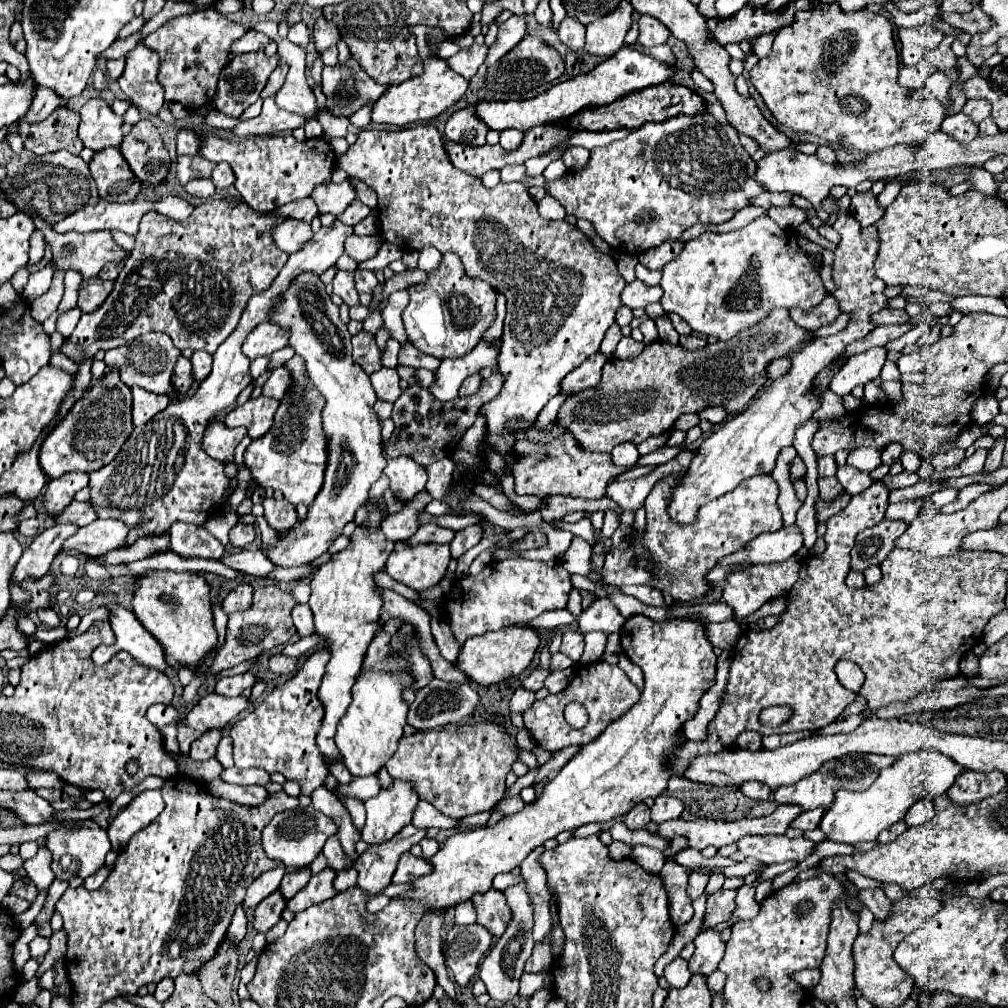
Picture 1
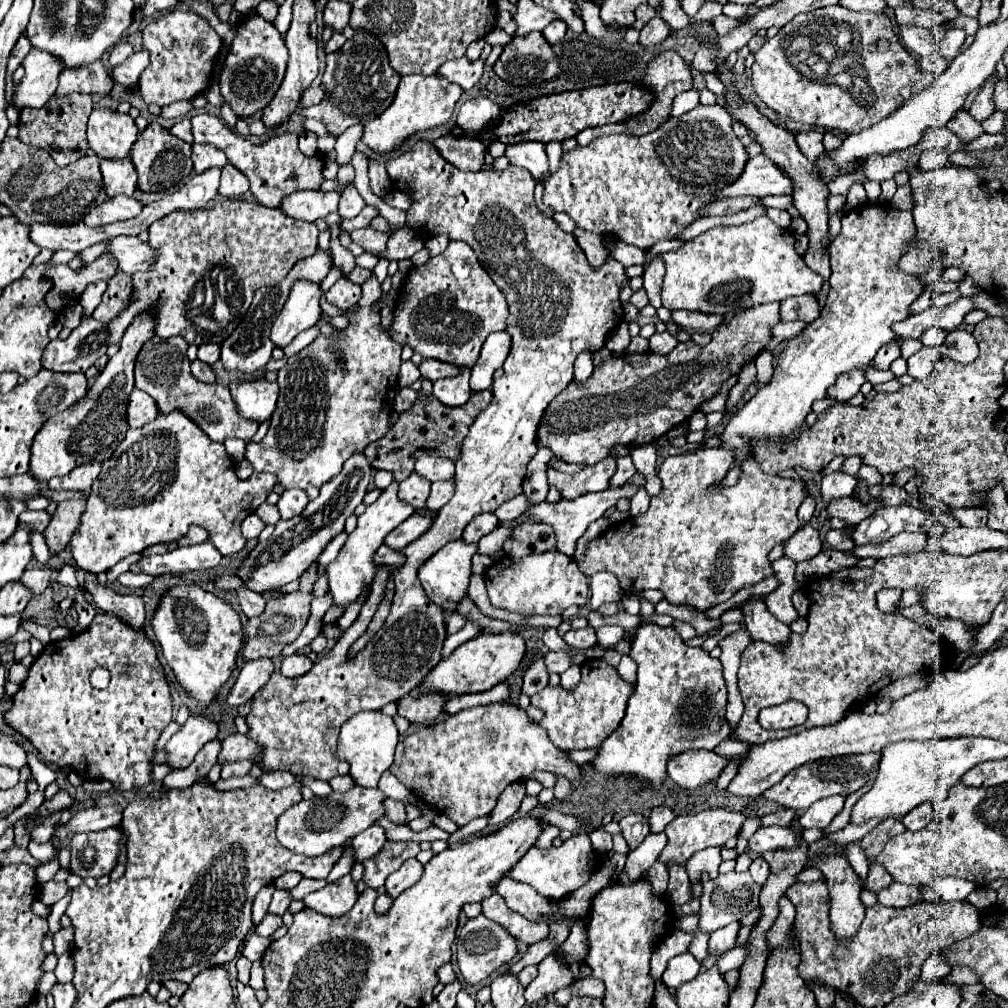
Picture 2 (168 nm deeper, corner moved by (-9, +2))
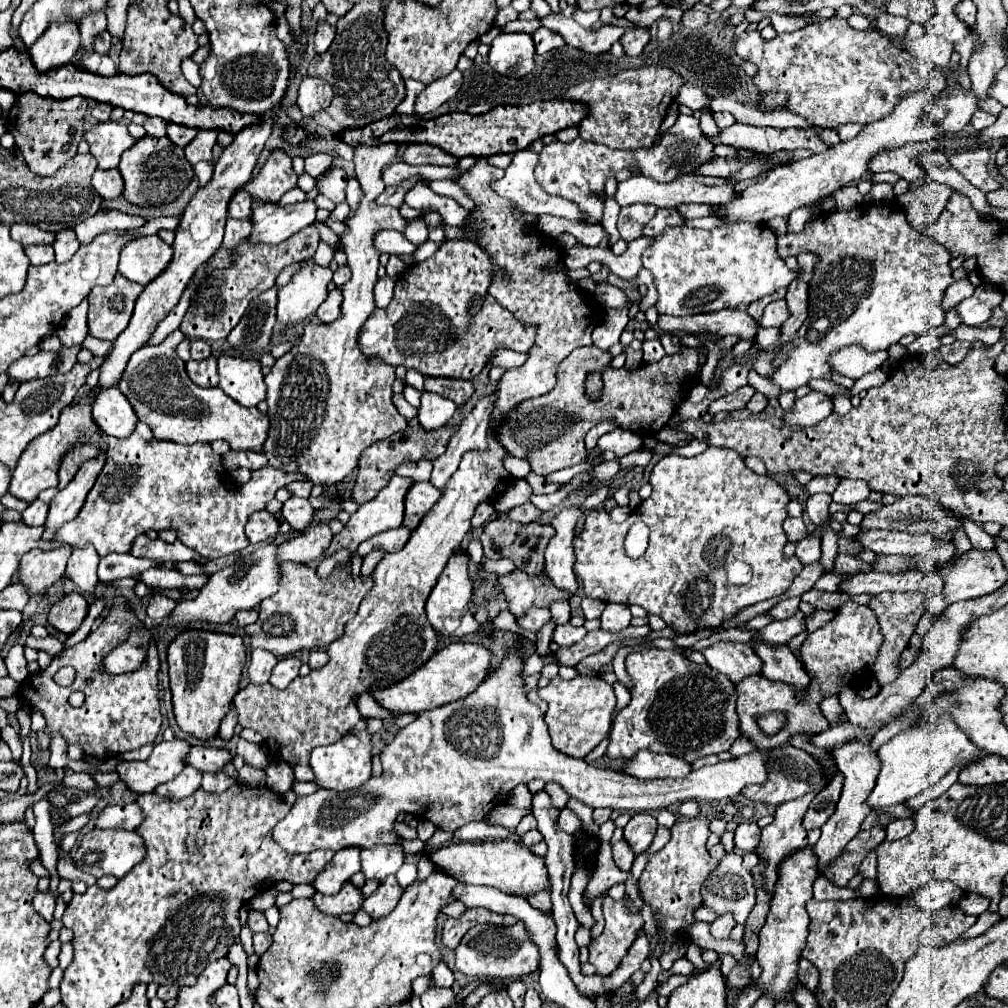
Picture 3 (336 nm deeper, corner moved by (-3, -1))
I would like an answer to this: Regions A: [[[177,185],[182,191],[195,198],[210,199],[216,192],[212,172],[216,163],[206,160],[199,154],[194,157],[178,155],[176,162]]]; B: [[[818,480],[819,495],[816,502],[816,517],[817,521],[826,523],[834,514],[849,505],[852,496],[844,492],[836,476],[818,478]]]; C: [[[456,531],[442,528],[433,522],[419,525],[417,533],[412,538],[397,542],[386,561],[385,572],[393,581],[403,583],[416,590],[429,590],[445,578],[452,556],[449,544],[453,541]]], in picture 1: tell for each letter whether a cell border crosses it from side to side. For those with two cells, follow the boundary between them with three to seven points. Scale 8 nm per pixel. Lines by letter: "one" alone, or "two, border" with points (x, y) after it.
A: two, border (211, 178), (194, 178), (181, 186)
B: two, border (843, 491), (828, 502), (821, 498), (818, 499)
C: two, border (403, 542), (415, 545), (430, 542), (448, 545)

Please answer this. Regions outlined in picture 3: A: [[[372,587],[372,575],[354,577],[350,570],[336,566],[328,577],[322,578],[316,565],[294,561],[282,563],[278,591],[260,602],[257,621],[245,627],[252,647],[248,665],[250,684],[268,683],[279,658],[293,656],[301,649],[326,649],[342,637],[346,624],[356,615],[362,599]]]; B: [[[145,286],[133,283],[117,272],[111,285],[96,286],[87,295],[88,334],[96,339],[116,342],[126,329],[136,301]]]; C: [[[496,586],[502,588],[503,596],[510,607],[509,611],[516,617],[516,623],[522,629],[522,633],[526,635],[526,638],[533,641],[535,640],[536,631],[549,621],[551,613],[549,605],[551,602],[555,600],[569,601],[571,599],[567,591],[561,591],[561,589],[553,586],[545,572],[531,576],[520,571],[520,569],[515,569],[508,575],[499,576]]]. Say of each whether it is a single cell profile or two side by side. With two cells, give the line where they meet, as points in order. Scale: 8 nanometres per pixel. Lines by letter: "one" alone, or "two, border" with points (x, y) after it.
A: two, border (252, 648), (264, 648), (278, 658)
B: one
C: two, border (548, 607), (530, 606), (521, 615), (516, 617)

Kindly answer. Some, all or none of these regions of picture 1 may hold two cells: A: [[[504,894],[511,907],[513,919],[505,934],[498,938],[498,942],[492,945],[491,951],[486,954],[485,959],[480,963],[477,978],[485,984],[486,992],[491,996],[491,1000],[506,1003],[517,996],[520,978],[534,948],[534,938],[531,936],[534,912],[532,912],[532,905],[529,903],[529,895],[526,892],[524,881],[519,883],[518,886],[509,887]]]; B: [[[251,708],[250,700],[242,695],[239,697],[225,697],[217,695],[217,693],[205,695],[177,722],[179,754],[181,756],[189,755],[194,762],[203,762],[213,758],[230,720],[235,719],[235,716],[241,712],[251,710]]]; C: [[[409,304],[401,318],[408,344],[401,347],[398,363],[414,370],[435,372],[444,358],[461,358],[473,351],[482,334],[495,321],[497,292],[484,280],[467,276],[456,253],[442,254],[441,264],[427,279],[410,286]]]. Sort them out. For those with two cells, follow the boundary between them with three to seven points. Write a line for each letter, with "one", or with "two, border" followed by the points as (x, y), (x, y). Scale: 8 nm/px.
A: one
B: two, border (223, 732), (219, 729), (209, 729), (202, 733), (190, 744), (188, 754)
C: two, border (408, 344), (415, 346), (422, 353), (432, 355), (440, 360)

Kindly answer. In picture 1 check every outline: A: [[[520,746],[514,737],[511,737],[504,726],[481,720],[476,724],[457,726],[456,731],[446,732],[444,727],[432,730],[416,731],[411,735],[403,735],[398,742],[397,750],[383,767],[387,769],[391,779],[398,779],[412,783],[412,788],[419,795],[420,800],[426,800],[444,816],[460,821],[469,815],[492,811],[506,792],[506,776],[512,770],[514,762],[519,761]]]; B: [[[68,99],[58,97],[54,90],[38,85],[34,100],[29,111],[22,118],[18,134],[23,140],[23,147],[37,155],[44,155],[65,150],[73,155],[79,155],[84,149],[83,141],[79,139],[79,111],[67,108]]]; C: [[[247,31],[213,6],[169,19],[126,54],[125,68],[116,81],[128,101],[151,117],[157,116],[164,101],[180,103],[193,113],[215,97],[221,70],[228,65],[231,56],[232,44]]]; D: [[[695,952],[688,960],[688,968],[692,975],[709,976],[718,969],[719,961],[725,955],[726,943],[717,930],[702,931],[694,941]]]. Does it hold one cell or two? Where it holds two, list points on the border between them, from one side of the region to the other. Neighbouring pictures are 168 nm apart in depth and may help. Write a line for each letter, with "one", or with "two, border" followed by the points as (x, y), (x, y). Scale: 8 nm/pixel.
A: one
B: two, border (66, 105), (58, 106), (39, 121), (28, 122), (21, 120)
C: two, border (141, 43), (152, 49), (159, 58), (156, 80), (162, 88), (164, 100)
D: one

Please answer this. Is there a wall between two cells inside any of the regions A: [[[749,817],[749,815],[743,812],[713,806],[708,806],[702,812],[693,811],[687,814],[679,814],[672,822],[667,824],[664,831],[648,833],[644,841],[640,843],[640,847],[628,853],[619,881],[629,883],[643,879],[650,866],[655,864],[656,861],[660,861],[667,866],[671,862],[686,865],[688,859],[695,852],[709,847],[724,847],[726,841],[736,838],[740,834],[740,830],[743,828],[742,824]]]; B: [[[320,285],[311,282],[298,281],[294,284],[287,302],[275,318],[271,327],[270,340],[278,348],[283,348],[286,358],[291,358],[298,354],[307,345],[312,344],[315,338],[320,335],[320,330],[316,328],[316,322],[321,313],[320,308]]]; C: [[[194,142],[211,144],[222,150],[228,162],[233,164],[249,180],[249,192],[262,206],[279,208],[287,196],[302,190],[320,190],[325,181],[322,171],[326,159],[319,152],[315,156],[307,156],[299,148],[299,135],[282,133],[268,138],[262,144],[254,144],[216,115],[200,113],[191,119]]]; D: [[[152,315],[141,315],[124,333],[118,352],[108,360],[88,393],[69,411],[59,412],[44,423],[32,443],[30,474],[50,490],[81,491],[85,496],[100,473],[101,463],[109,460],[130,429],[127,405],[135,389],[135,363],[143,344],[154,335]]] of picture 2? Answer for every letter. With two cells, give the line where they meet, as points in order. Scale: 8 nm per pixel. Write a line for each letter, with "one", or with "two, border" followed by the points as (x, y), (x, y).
A: two, border (664, 831), (667, 842), (659, 853), (658, 860)
B: two, border (315, 325), (302, 330), (283, 348)
C: one
D: two, border (100, 463), (82, 463), (64, 475), (53, 476), (47, 483)

